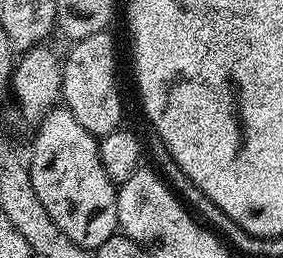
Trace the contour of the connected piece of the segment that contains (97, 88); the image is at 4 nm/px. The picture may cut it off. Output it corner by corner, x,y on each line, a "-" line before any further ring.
107,31
88,35
88,39
80,39
69,46
70,54
62,61
62,91
61,100
65,108
76,115
76,123
84,127
84,131
94,134
97,138
108,135
111,131
119,128
122,121
122,97
118,94
118,57
114,54
113,32

